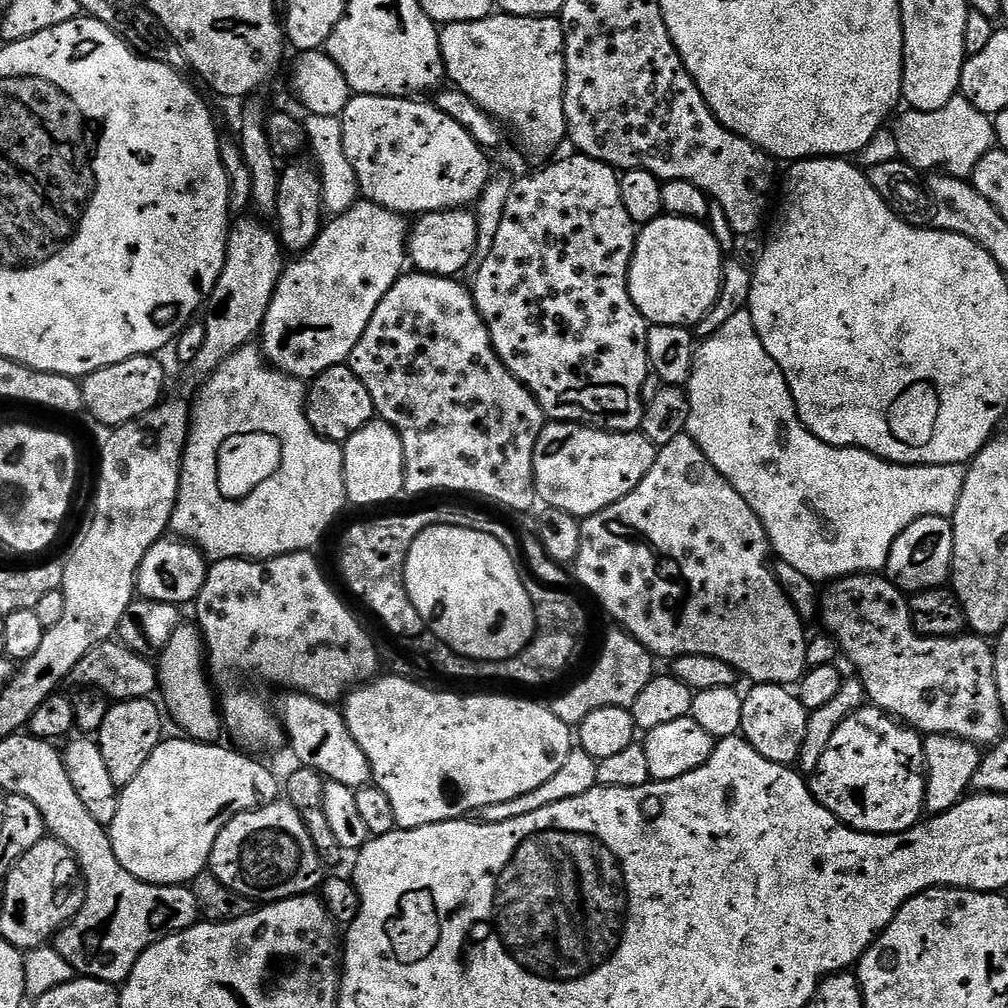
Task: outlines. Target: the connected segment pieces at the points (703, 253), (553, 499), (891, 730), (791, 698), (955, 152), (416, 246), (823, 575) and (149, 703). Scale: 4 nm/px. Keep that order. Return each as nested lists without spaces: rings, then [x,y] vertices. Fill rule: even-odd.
[[[662,214],[657,220],[652,220],[639,229],[636,238],[636,252],[632,255],[632,265],[628,271],[630,298],[649,325],[695,326],[712,309],[718,298],[720,277],[725,263],[725,257],[707,223]]]
[[[567,422],[545,423],[534,450],[537,497],[547,507],[583,518],[626,498],[654,466],[658,448],[639,432],[606,432]]]
[[[875,706],[857,708],[834,730],[822,762],[811,773],[813,796],[858,832],[904,832],[921,823],[924,807],[924,742],[921,733]]]
[[[755,683],[750,687],[744,696],[741,735],[768,761],[793,765],[799,759],[805,742],[809,711],[785,685]]]
[[[959,94],[936,111],[907,109],[896,124],[897,157],[919,172],[943,170],[960,179],[969,179],[978,162],[995,147],[995,144],[991,117],[978,111],[968,99]]]
[[[451,208],[445,212],[426,212],[409,231],[407,259],[415,271],[456,278],[468,263],[476,260],[477,246],[478,220],[475,211]]]
[[[746,310],[729,318],[718,334],[699,341],[686,391],[690,406],[687,436],[758,514],[771,551],[806,578],[835,582],[846,576],[883,573],[890,546],[910,522],[923,516],[951,517],[958,506],[965,465],[892,464],[861,448],[835,448],[809,432],[800,421],[778,362],[766,354],[754,330],[754,318]]]
[[[149,698],[113,703],[102,722],[98,733],[98,743],[102,750],[102,758],[106,758],[110,778],[114,778],[118,786],[128,784],[134,778],[134,774],[138,774],[138,770],[146,766],[146,758],[154,754],[154,750],[160,745],[165,735],[165,717],[162,715],[161,705],[157,701],[156,705],[154,701],[155,699]],[[160,712],[162,717],[160,717]]]

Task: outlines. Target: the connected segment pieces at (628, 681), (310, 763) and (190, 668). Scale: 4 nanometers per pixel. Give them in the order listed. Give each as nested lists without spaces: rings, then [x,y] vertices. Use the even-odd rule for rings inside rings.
[[[615,630],[604,640],[604,649],[596,660],[596,665],[588,672],[585,680],[580,680],[569,692],[564,692],[550,704],[552,713],[569,726],[579,726],[594,710],[606,706],[631,709],[634,698],[650,683],[654,675],[654,657],[643,644],[640,644],[623,630]]]
[[[289,691],[288,696],[278,704],[278,715],[284,726],[287,743],[292,744],[296,755],[295,763],[309,768],[324,777],[325,781],[342,782],[342,786],[353,790],[369,787],[373,783],[370,758],[362,754],[362,746],[354,742],[354,734],[344,721],[344,713],[336,704],[327,704],[307,696],[305,692]]]
[[[192,622],[181,623],[174,630],[170,642],[158,656],[158,692],[164,695],[163,707],[167,715],[176,719],[185,737],[201,742],[212,742],[222,732],[222,712],[218,707],[218,696],[208,685],[206,671],[206,649],[199,627]]]

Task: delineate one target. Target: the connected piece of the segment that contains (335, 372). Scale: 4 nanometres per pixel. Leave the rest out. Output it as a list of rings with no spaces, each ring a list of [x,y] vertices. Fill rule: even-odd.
[[[347,363],[330,366],[315,380],[307,385],[308,401],[302,404],[302,410],[310,422],[310,426],[323,440],[332,440],[338,445],[343,445],[362,426],[366,426],[376,416],[374,398],[370,398],[370,390],[362,386],[358,374]]]

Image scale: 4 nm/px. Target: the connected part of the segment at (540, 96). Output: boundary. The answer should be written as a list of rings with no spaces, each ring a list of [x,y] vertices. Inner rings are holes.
[[[493,14],[485,20],[471,20],[470,22],[458,22],[457,24],[445,24],[439,29],[440,53],[444,59],[444,70],[447,79],[462,94],[469,96],[474,103],[486,114],[490,114],[505,129],[510,130],[520,139],[520,144],[532,156],[548,156],[560,143],[565,143],[568,135],[568,123],[564,113],[564,28],[559,19],[554,16],[510,16],[507,14]]]

